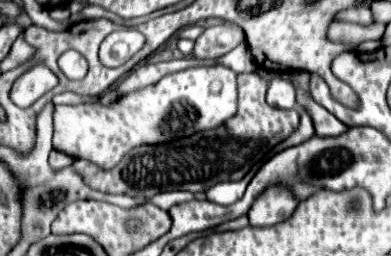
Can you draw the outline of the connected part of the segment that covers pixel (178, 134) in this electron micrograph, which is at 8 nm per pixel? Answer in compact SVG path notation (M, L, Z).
M224 65L184 69L162 77L158 83L132 91L110 105L82 103L82 105L56 105L54 107L54 149L86 159L100 169L114 169L126 153L138 145L158 145L174 139L190 137L204 129L216 129L236 115L236 73Z

